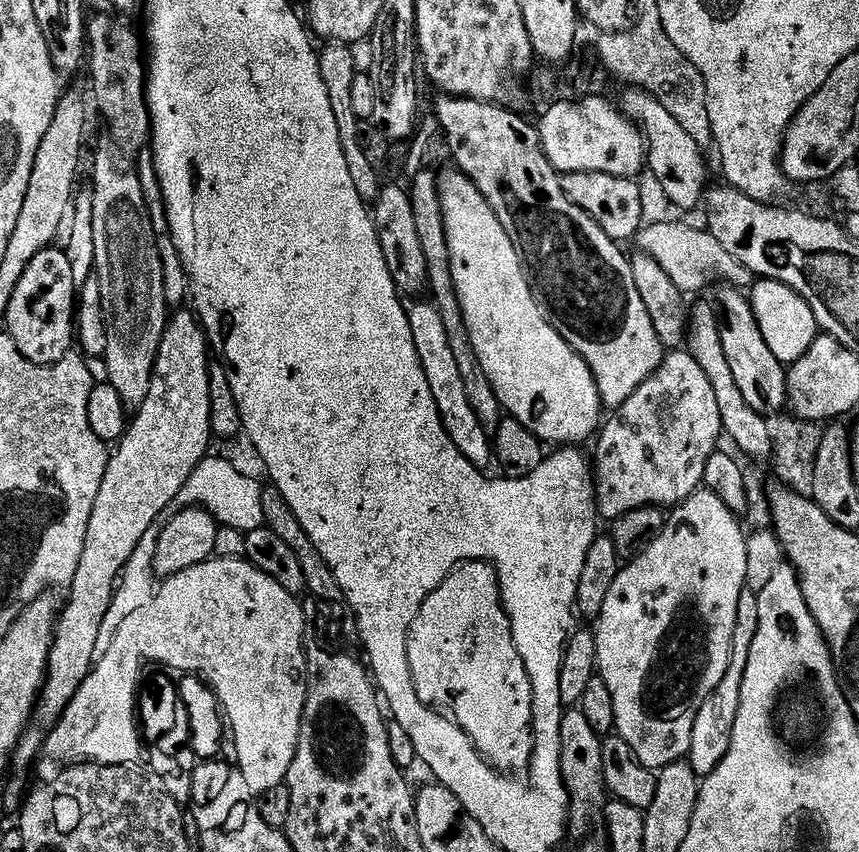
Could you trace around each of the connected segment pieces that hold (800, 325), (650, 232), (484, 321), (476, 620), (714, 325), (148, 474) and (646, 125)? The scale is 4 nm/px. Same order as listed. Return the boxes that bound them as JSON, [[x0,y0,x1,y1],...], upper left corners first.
[[750,278,818,366],[636,222,746,294],[438,171,600,445],[406,560,534,764],[686,305,772,457],[38,311,213,718],[619,86,705,208]]

